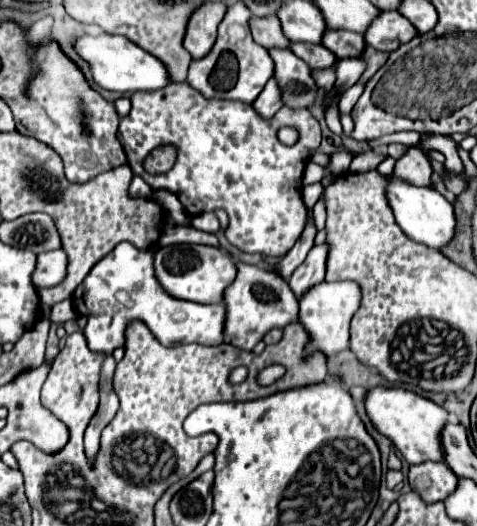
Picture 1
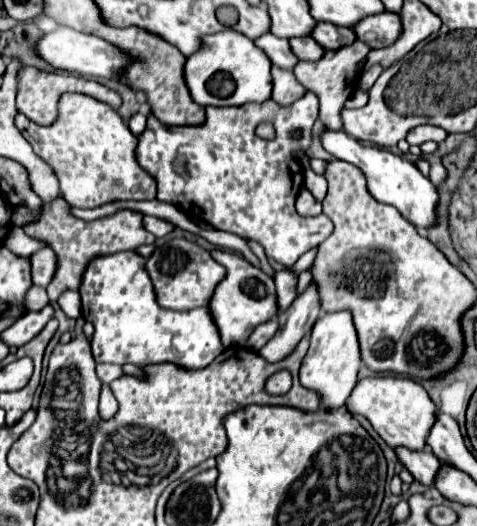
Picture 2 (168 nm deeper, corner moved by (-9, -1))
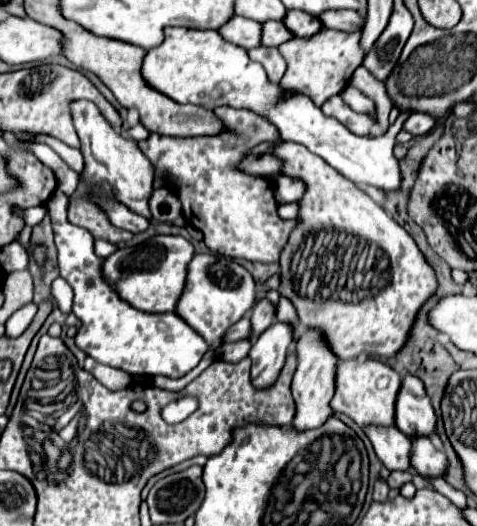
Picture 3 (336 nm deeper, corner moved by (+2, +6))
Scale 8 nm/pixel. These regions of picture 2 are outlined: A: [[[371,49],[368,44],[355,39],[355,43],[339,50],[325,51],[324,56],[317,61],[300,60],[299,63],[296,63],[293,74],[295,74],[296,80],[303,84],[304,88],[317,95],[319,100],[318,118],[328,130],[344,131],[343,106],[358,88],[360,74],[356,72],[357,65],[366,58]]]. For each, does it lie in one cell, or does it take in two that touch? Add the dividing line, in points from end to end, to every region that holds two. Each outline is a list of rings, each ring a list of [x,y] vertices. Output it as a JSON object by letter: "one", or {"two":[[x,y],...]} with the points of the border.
{"A":"one"}

